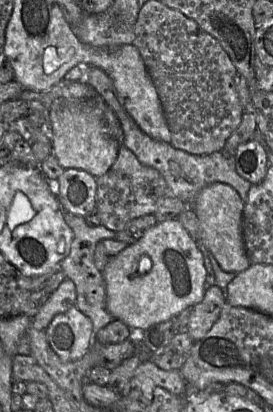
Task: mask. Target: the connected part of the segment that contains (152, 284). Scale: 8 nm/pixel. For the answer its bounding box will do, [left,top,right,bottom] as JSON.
[103,219,207,330]

